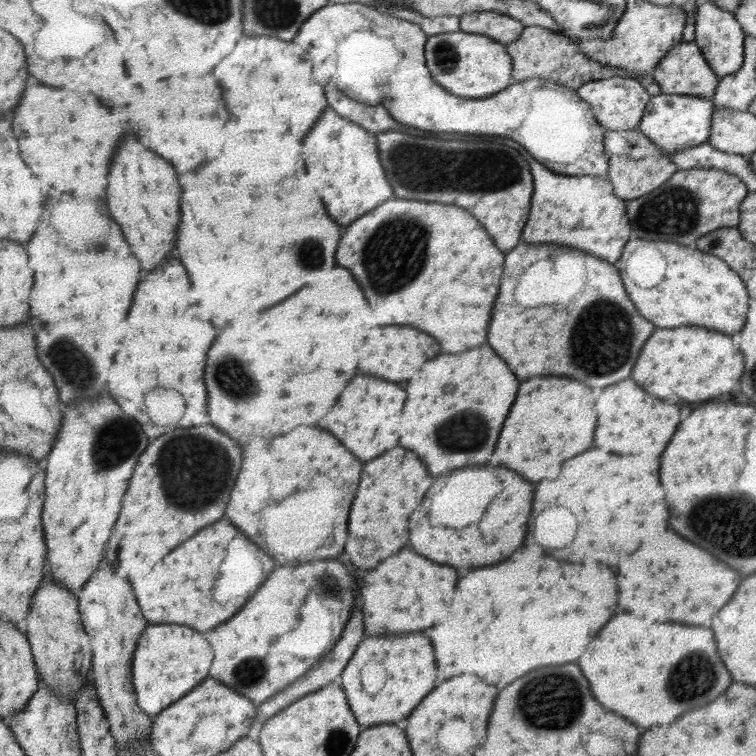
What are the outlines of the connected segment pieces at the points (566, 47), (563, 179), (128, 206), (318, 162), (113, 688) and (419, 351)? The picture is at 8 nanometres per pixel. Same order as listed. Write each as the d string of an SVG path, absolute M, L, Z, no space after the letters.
M541 26L524 27L520 38L515 43L508 44L507 47L513 60L513 81L515 83L533 78L545 78L578 91L589 82L610 77L604 65L593 57L585 55L581 47L569 35L555 32L553 29Z
M525 156L535 176L535 196L533 196L533 212L530 212L528 223L525 225L522 240L524 242L551 242L567 247L585 250L613 264L619 256L623 256L624 244L632 234L631 223L627 215L627 202L615 196L612 184L602 176L569 176L553 172L548 166L531 156Z
M129 134L113 158L107 194L111 214L121 224L135 256L145 270L155 270L175 248L175 234L181 216L181 184L175 166L157 152L145 148L135 134Z
M331 105L325 109L317 128L305 136L305 160L309 160L311 176L317 176L317 192L321 192L329 214L339 224L351 224L359 216L377 208L396 196L381 161L377 134L341 116Z
M105 558L105 564L85 583L79 592L80 613L85 630L92 637L94 652L92 679L97 687L101 704L104 705L112 733L116 737L117 748L139 751L147 741L152 742L151 734L154 719L140 707L133 686L133 656L136 654L137 642L147 630L147 620L137 604L133 584L117 576L117 570Z
M377 326L369 332L371 336L365 340L365 346L361 350L361 370L363 374L375 374L393 382L409 380L413 374L419 372L419 368L441 354L441 344L429 336L427 332L421 332L417 328L393 328L393 326Z

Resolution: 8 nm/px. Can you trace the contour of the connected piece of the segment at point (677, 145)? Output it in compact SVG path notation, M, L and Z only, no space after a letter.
M659 94L653 96L644 108L644 116L640 119L638 131L653 141L664 154L675 153L681 149L704 143L710 134L711 100L685 95Z

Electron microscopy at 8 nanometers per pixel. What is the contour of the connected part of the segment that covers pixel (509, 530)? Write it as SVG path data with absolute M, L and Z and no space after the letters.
M503 466L493 468L493 472L499 476L499 480L505 486L505 492L501 492L491 504L485 514L485 518L479 524L473 524L463 530L445 528L445 526L431 526L429 522L429 510L431 510L431 498L417 508L411 516L411 546L415 552L421 552L421 556L429 556L431 560L437 560L441 564L451 566L491 566L497 562L505 562L513 556L513 552L525 542L527 524L533 512L533 498L535 498L535 486L525 480L521 474L507 470Z

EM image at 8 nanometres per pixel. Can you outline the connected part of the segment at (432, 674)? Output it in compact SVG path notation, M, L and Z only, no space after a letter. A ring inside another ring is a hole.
M403 634L403 636L373 636L359 644L355 656L347 664L347 670L343 672L343 688L349 696L349 704L361 720L361 726L375 726L375 724L393 724L403 718L407 718L421 700L435 688L437 678L437 658L433 642L421 634ZM371 668L371 670L367 670ZM369 672L369 674L367 674ZM381 674L381 680L385 682L377 688L381 690L367 690L367 676L375 678Z

